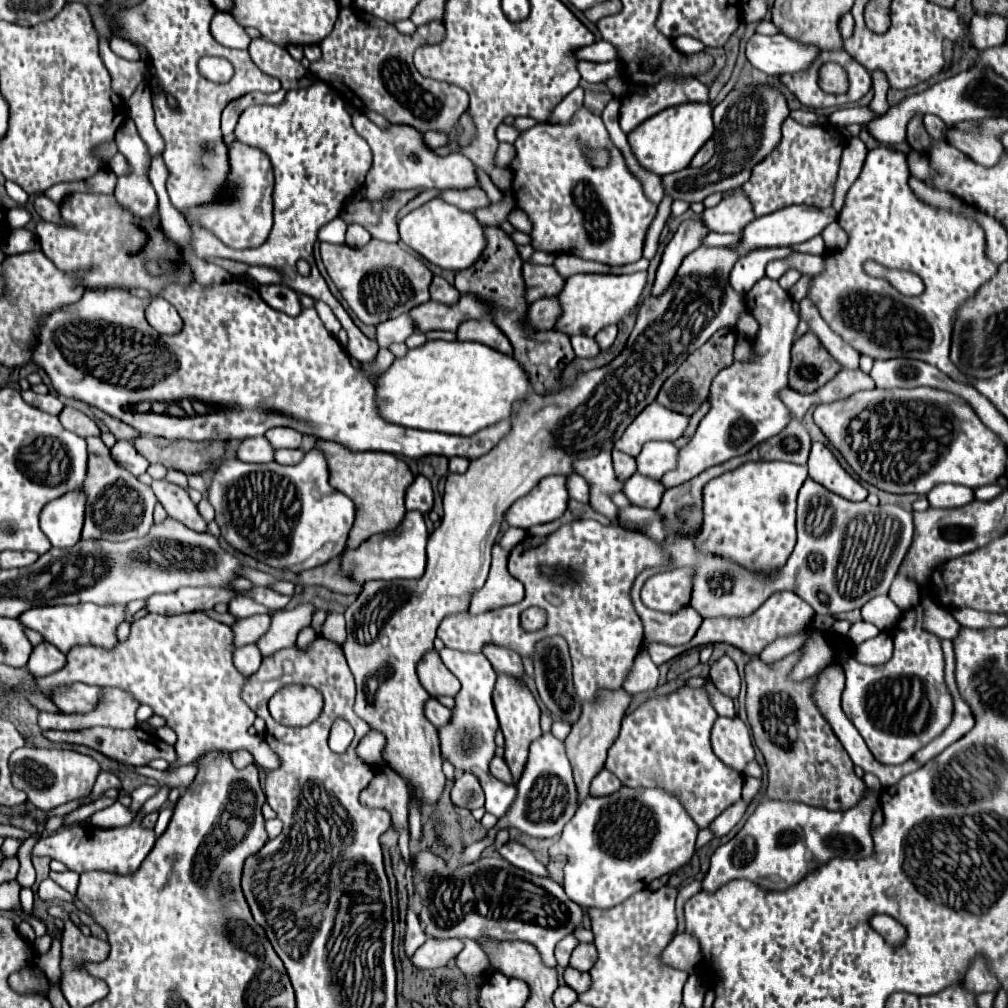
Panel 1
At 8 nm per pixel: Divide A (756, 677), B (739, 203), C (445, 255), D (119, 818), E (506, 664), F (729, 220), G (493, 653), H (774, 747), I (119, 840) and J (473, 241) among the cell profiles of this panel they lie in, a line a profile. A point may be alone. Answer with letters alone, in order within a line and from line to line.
A H
B F
C J
D
E G
I

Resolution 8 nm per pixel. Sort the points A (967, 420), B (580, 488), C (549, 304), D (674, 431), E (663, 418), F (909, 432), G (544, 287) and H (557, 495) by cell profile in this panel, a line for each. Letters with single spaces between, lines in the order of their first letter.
A F
B
C
D E
G
H

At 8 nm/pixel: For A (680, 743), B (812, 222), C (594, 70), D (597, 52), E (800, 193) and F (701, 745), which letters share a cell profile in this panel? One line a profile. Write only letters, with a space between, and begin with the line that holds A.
A F
B
C
D
E

